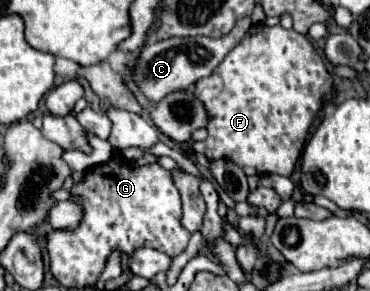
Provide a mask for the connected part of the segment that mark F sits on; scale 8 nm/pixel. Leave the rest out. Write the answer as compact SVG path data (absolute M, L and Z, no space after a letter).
M254 24L244 40L228 52L228 56L214 68L212 76L198 80L194 96L202 100L208 112L208 138L194 142L194 152L206 158L226 158L244 168L246 174L280 174L290 176L302 154L308 130L314 116L322 108L324 98L332 90L332 76L326 72L320 54L314 50L308 36L296 30L284 30L282 26Z

